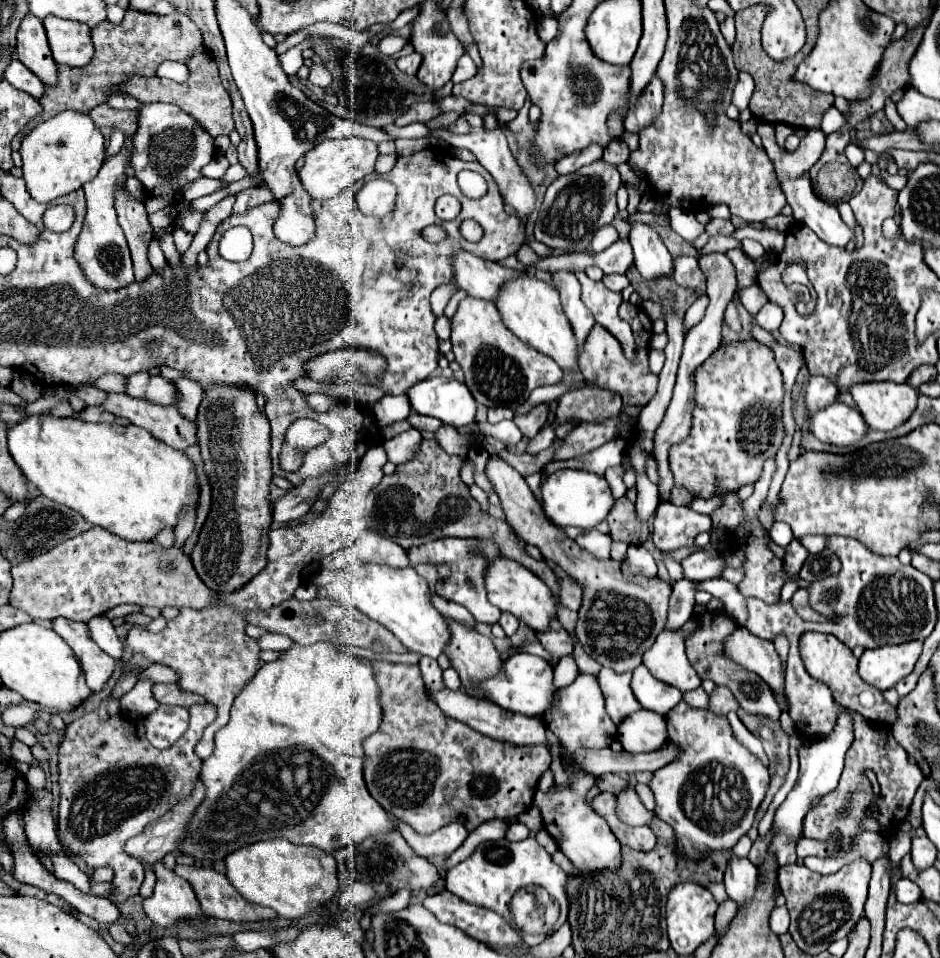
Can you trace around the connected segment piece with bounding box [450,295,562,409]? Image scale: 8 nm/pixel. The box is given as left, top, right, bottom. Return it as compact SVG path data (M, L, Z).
M464 297L458 305L452 323L452 351L460 363L466 387L472 397L486 407L518 407L540 385L554 385L562 379L562 369L548 355L522 343L508 327L504 327L492 301Z

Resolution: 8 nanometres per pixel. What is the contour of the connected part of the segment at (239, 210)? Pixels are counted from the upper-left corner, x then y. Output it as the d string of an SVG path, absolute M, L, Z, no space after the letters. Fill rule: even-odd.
M258 185L258 187L252 187L252 189L246 189L242 193L238 193L238 199L234 203L234 209L232 213L234 215L244 215L244 211L252 209L252 207L258 207L258 205L264 205L268 201L274 201L274 195L272 191L264 185Z

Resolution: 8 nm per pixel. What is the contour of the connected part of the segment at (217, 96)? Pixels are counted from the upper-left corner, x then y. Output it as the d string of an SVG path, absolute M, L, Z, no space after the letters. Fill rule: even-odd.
M208 49L204 51L196 51L194 59L186 63L190 69L190 79L186 83L174 83L162 77L132 77L124 83L118 83L116 87L110 87L112 95L132 95L134 99L138 99L140 103L154 103L154 101L162 101L162 103L174 103L180 109L184 109L186 113L190 113L192 117L196 117L196 121L202 123L202 127L212 135L230 135L234 131L234 119L232 119L232 101L228 91L222 87L220 77L218 77L218 67L212 59L212 55L208 53Z

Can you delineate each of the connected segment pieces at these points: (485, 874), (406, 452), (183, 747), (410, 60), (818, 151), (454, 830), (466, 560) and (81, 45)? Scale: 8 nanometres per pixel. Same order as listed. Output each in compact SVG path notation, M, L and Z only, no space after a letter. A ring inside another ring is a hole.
M528 837L518 843L512 843L508 839L486 841L478 845L468 859L464 859L462 863L458 863L446 873L446 889L450 893L462 897L464 901L472 905L480 905L480 907L500 913L512 927L514 927L514 921L510 915L510 901L514 893L528 885L540 885L560 903L560 919L554 925L554 929L558 929L566 921L566 915L568 915L564 883L566 883L566 873L552 861L552 857L546 853L544 847L536 843L534 837Z
M408 429L408 431L384 441L388 459L394 465L408 461L412 457L412 453L416 453L416 445L420 445L420 439L422 439L422 435L416 429Z
M104 699L98 709L66 727L64 741L58 749L58 837L72 857L86 867L114 869L110 899L116 903L124 903L136 895L144 881L144 867L124 851L126 841L164 815L176 801L190 795L192 781L200 773L200 759L194 747L218 711L212 703L192 705L188 711L188 731L172 747L162 751L154 749L144 737L142 719L132 723L120 715L116 699Z
M412 53L412 55L400 57L396 63L398 63L400 71L404 71L404 73L408 73L408 75L416 75L416 71L418 71L418 67L420 67L420 61L422 61L420 55Z
M760 123L758 135L762 137L762 143L770 161L774 163L778 179L780 175L796 177L796 175L808 173L808 169L820 159L826 145L826 135L822 129L808 129L806 135L802 137L800 147L794 153L788 153L776 145L774 131L770 131L770 123Z
M388 813L388 817L390 817L392 825L400 831L400 835L410 843L410 847L422 857L438 857L438 855L448 857L468 837L468 831L460 823L450 823L432 835L416 835L416 831L412 831L412 827L408 827L400 819L392 817L392 813Z
M438 539L436 543L426 543L424 547L414 547L408 551L410 563L418 565L418 563L448 563L452 569L450 579L446 579L444 583L440 583L436 587L436 593L448 601L456 601L460 605L464 605L476 621L482 623L496 623L500 619L500 609L494 607L488 599L486 599L486 591L484 591L484 567L488 561L496 559L498 555L498 547L496 543L484 543L484 539Z
M56 15L44 17L44 29L56 63L70 67L84 67L92 59L90 27L80 21L62 19Z

